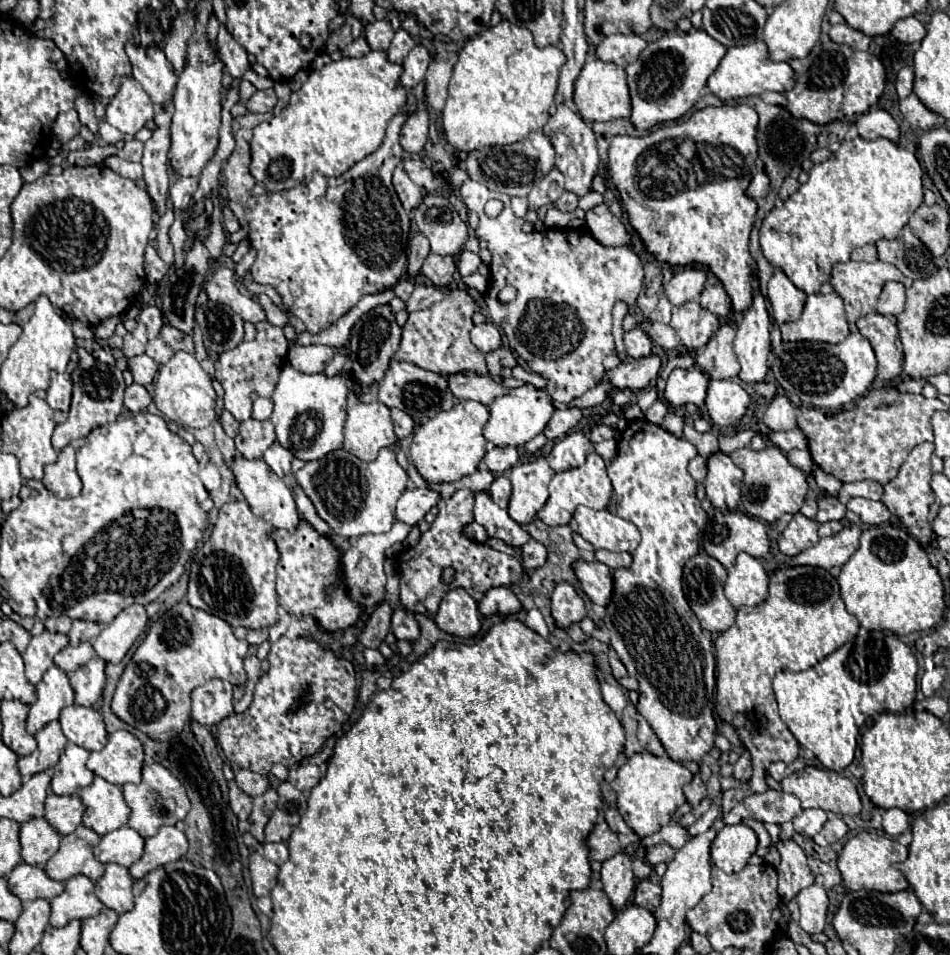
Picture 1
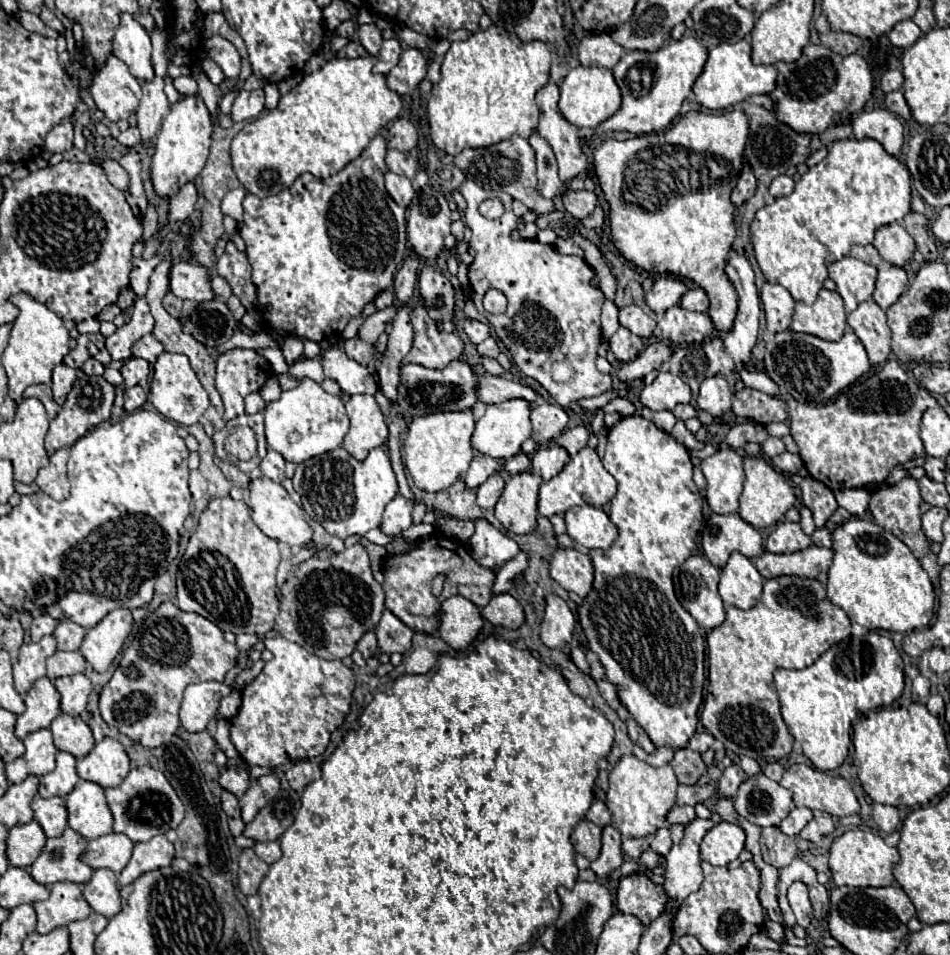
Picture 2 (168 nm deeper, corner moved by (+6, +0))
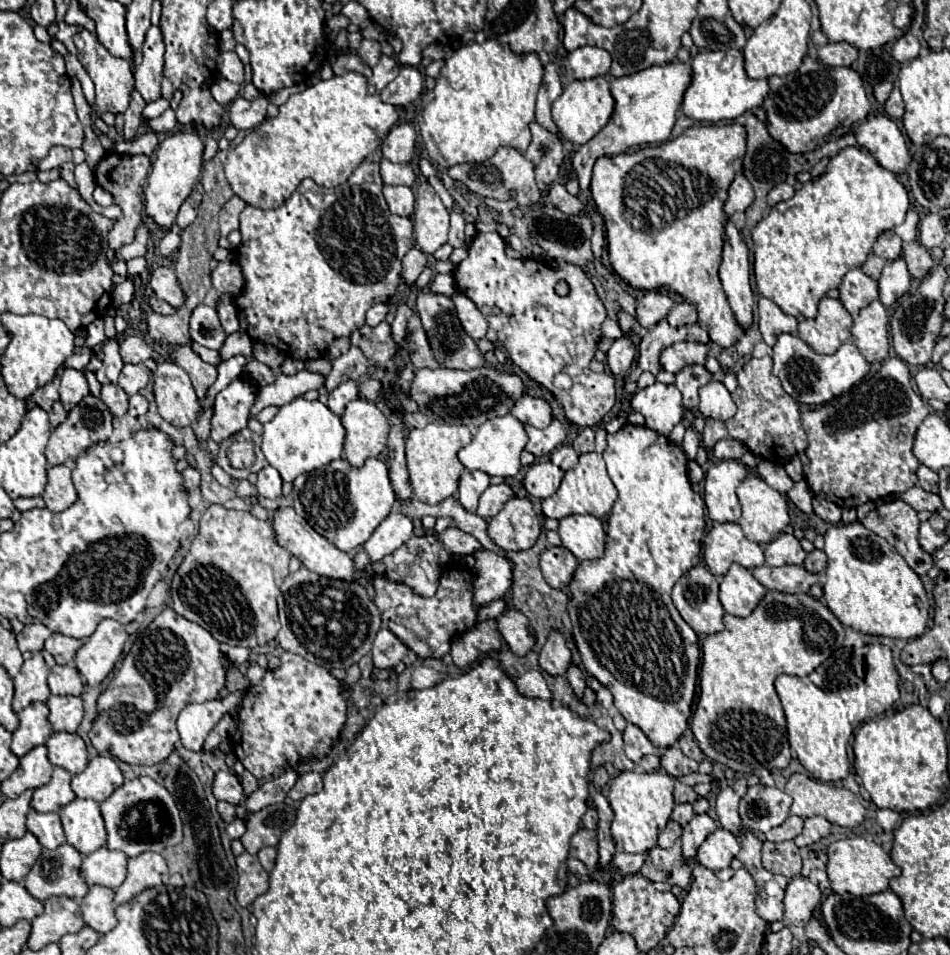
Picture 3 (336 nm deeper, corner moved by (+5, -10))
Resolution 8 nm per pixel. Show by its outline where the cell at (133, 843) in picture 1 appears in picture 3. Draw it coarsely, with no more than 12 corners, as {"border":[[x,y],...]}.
{"border":[[100,847],[82,861],[88,885],[116,889],[128,857]]}

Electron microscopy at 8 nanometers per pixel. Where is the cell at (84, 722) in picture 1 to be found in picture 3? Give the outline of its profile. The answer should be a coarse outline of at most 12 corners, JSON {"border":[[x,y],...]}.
{"border":[[52,733],[50,763],[74,775],[88,765],[86,743],[76,733]]}

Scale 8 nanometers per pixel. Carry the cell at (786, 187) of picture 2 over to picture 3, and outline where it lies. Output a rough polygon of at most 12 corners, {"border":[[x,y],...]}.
{"border":[[780,183],[770,191],[768,205],[790,199],[794,187]]}

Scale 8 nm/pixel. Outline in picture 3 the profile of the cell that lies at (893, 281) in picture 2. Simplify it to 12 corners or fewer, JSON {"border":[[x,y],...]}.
{"border":[[904,259],[886,263],[880,301],[892,307],[910,291]]}

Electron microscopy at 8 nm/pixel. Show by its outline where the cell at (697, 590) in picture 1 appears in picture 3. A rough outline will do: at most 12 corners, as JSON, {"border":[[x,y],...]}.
{"border":[[700,563],[678,579],[672,601],[698,635],[724,629],[718,581]]}

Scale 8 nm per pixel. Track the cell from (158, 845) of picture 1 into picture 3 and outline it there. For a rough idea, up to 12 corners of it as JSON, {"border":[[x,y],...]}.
{"border":[[162,853],[128,859],[128,877],[116,889],[122,905],[146,887],[168,883]]}

